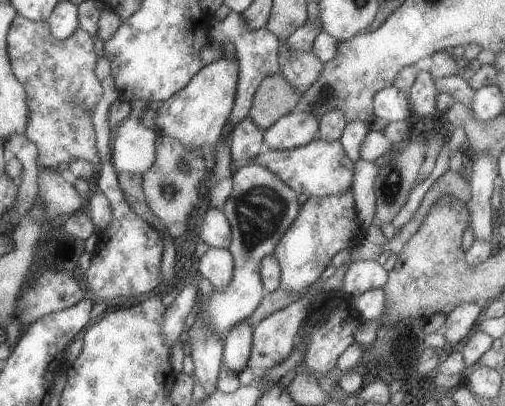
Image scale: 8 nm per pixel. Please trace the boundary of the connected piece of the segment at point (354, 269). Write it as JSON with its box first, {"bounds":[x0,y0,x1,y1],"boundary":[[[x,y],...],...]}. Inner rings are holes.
{"bounds":[340,258,387,297],"boundary":[[[373,258],[371,261],[353,261],[343,275],[340,290],[355,297],[365,291],[383,288],[387,282],[387,271]]]}

